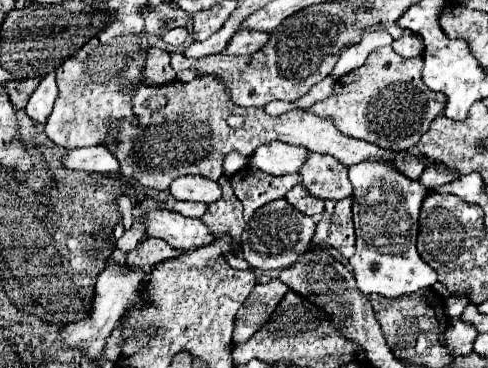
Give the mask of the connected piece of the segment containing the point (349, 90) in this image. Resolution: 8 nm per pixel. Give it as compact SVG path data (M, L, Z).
M391 46L377 48L369 54L363 66L343 74L335 84L335 92L327 100L313 104L309 112L333 118L335 126L351 138L359 138L381 148L411 150L429 130L431 122L445 110L445 94L429 90L421 72L421 56L403 58Z

